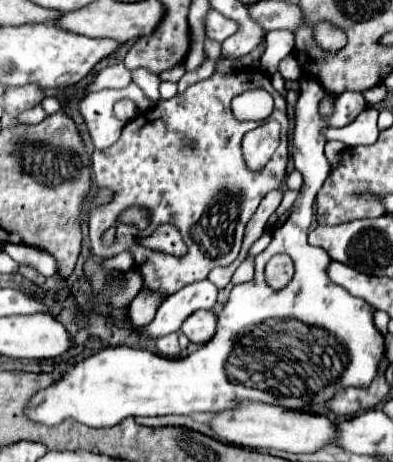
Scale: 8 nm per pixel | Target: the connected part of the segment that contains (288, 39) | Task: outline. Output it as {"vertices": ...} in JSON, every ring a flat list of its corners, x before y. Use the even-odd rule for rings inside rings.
{"vertices":[[286,29,268,31,266,33,266,51,260,57,260,67,268,75,274,75,278,69,278,63,292,53,294,47,294,35]]}

